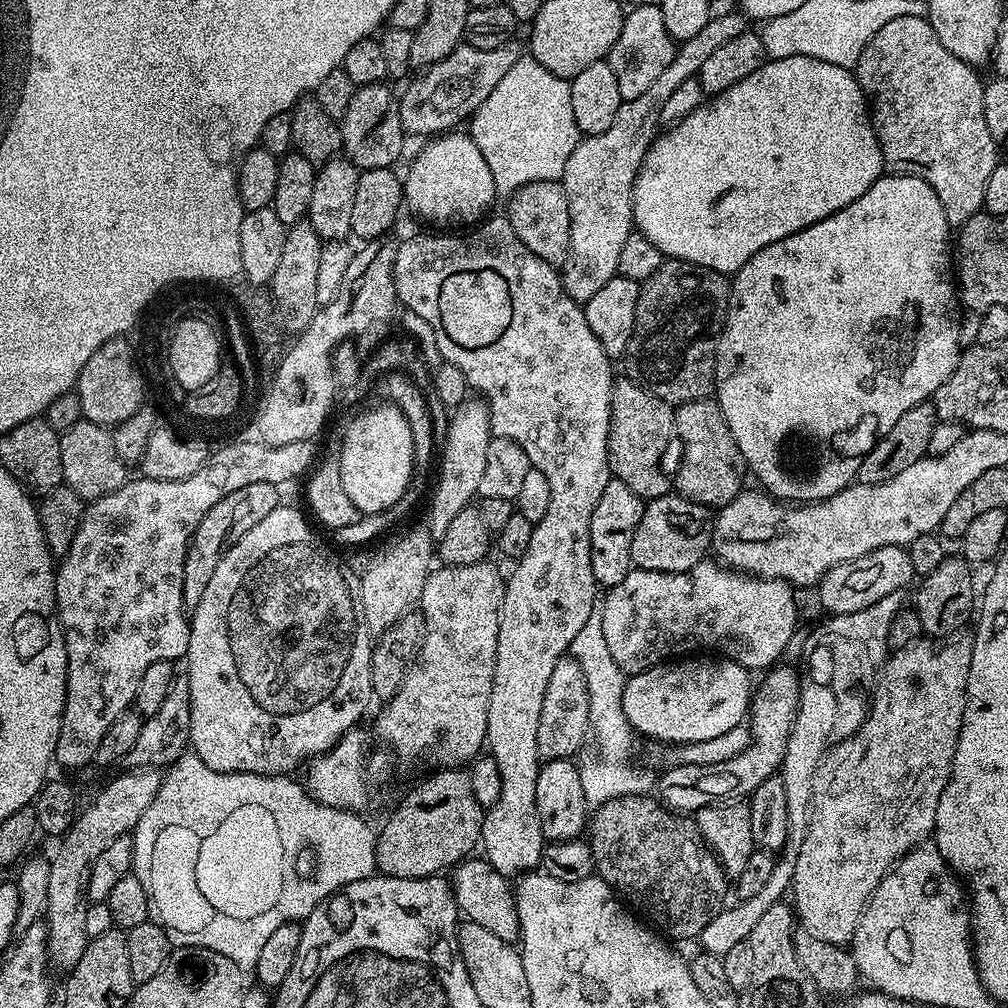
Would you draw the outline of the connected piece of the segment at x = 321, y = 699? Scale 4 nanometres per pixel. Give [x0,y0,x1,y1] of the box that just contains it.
[186,506,374,776]

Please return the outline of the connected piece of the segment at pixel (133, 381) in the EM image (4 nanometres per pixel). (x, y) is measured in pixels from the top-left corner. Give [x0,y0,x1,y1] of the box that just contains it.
[74,338,145,426]

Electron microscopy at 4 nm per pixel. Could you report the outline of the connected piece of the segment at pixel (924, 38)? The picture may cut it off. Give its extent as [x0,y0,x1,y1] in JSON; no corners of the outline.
[854,16,998,226]

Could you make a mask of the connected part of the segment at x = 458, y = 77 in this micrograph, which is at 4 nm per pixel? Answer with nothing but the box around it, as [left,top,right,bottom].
[399,42,522,138]

